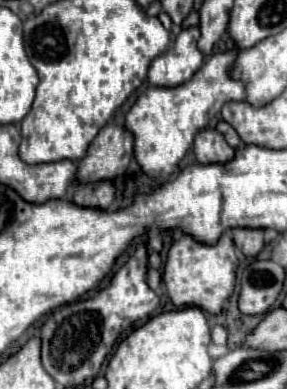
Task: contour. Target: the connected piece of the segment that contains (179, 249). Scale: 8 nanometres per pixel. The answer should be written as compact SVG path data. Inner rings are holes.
M224 232L216 244L198 242L190 234L182 234L174 240L166 264L164 264L164 282L170 300L174 306L198 306L210 314L220 314L222 304L234 292L236 282L236 248L230 232Z

